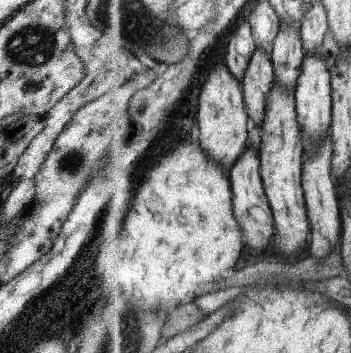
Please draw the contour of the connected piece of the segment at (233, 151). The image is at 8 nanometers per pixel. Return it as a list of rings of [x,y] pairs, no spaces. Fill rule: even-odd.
[[[227,65],[215,66],[205,80],[198,100],[197,122],[202,148],[211,158],[231,170],[248,147],[247,129],[250,127],[250,119],[242,82]]]

